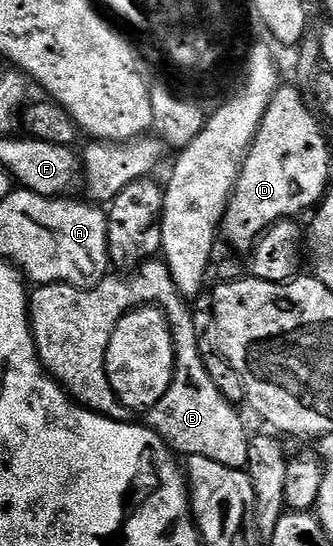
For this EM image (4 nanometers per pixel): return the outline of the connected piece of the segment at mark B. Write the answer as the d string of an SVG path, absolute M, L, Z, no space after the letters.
M153 260L143 263L127 277L112 277L105 277L91 290L59 282L36 286L31 291L28 319L32 321L32 335L40 363L64 387L73 402L106 418L129 421L130 413L116 398L107 378L107 348L111 334L124 314L136 307L155 304L171 319L176 342L176 373L168 394L146 414L148 429L163 436L177 455L206 456L218 460L218 464L226 464L226 468L244 470L248 465L250 434L244 431L244 422L236 411L239 409L218 392L214 380L210 380L210 372L206 372L205 351L200 350L196 322L188 311L189 303L180 295L170 276L168 265L162 260Z

